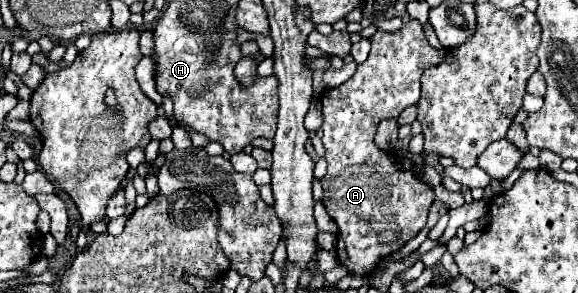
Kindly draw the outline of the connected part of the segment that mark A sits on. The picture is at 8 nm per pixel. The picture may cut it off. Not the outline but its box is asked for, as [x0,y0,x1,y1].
[317,19,447,277]

